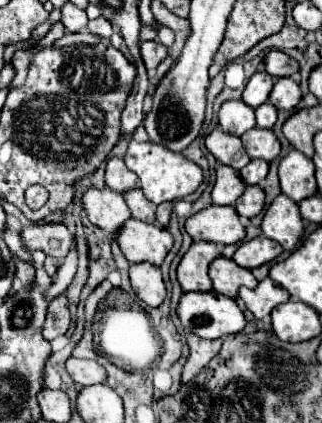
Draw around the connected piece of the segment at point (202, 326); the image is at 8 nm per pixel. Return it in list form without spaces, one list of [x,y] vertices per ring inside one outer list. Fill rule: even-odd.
[[[214,291],[184,293],[178,305],[178,317],[186,333],[194,333],[202,339],[218,339],[240,333],[246,327],[246,317],[238,303]]]

